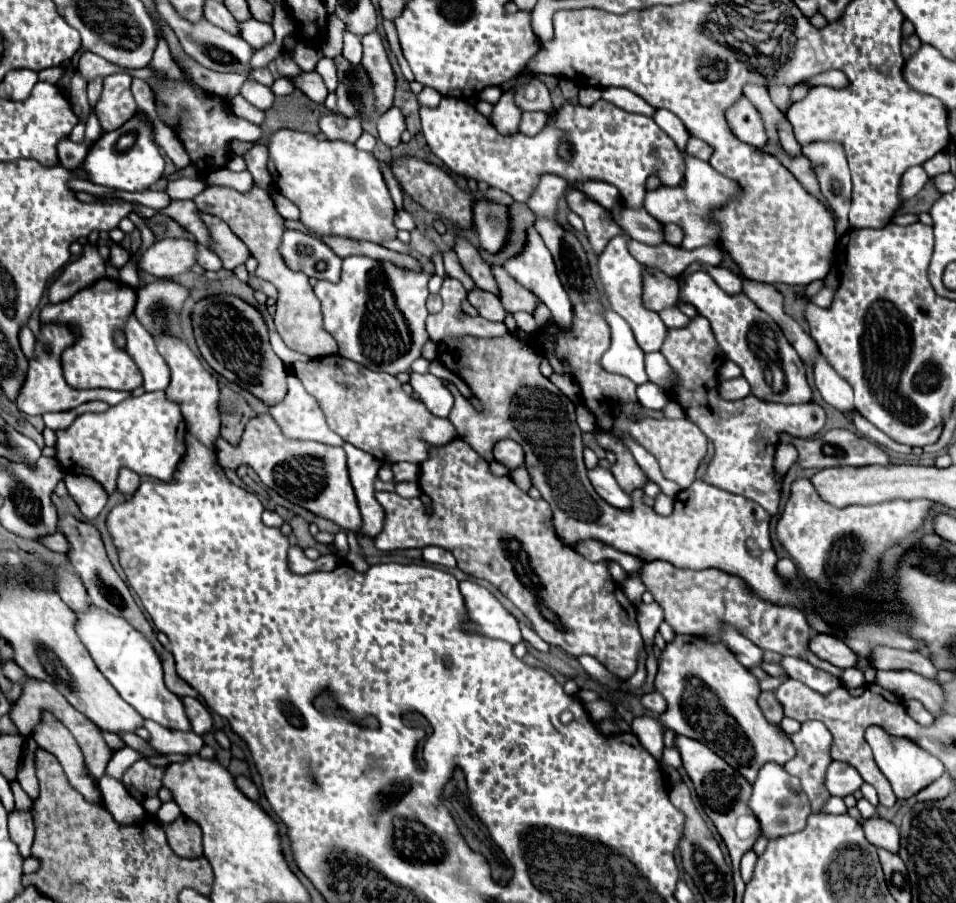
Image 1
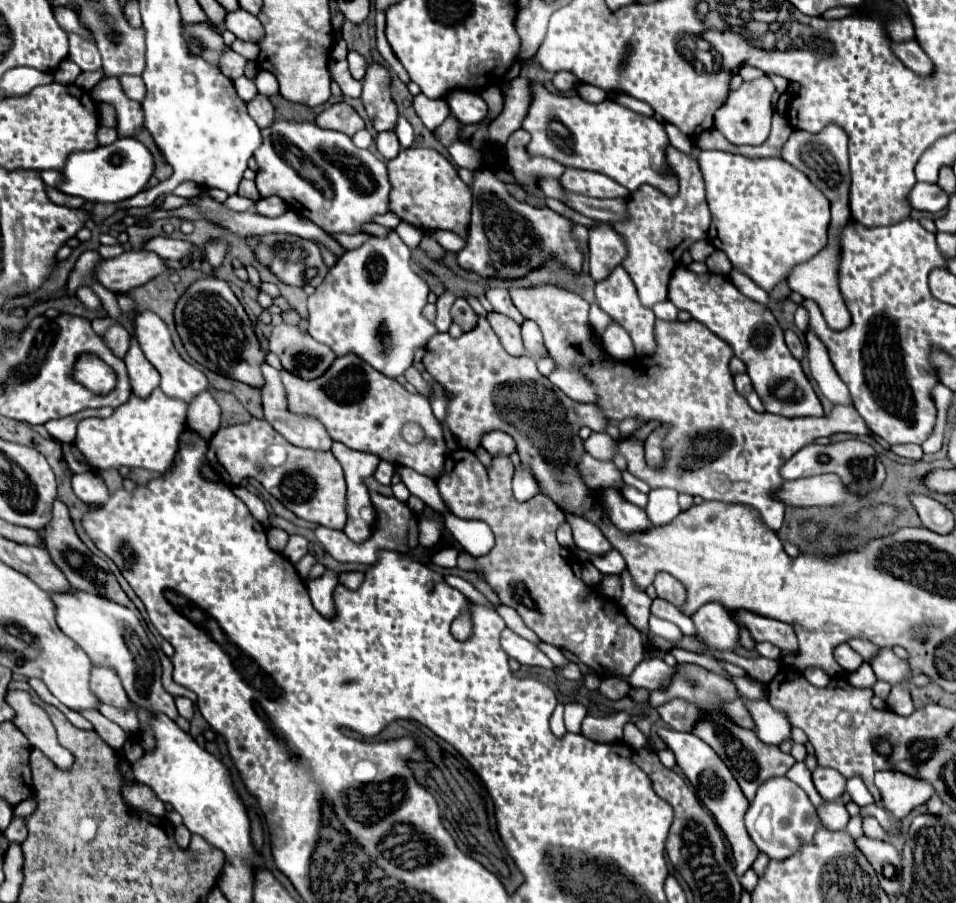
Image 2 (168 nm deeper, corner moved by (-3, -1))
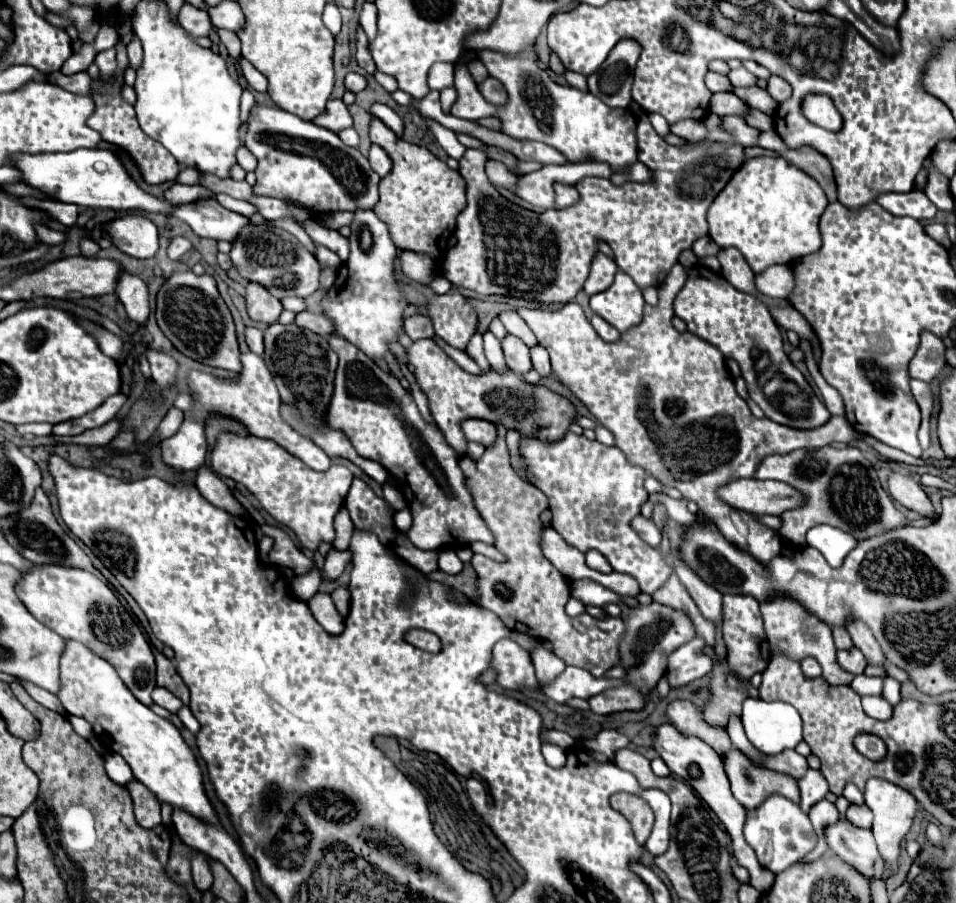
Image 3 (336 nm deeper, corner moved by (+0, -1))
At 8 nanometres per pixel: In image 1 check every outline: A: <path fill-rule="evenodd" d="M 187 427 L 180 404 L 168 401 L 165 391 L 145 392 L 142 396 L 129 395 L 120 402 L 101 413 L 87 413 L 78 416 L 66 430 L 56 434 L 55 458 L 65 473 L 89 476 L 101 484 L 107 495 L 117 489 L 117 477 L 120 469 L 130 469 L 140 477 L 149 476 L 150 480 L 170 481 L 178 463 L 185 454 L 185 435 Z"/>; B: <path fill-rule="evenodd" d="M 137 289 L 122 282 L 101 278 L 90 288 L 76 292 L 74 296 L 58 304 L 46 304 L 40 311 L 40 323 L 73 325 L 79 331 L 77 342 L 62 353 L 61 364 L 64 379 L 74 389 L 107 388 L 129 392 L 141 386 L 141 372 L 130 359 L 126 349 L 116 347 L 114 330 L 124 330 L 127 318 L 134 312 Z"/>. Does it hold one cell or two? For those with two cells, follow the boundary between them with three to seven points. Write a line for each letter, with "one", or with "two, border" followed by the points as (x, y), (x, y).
A: one
B: one

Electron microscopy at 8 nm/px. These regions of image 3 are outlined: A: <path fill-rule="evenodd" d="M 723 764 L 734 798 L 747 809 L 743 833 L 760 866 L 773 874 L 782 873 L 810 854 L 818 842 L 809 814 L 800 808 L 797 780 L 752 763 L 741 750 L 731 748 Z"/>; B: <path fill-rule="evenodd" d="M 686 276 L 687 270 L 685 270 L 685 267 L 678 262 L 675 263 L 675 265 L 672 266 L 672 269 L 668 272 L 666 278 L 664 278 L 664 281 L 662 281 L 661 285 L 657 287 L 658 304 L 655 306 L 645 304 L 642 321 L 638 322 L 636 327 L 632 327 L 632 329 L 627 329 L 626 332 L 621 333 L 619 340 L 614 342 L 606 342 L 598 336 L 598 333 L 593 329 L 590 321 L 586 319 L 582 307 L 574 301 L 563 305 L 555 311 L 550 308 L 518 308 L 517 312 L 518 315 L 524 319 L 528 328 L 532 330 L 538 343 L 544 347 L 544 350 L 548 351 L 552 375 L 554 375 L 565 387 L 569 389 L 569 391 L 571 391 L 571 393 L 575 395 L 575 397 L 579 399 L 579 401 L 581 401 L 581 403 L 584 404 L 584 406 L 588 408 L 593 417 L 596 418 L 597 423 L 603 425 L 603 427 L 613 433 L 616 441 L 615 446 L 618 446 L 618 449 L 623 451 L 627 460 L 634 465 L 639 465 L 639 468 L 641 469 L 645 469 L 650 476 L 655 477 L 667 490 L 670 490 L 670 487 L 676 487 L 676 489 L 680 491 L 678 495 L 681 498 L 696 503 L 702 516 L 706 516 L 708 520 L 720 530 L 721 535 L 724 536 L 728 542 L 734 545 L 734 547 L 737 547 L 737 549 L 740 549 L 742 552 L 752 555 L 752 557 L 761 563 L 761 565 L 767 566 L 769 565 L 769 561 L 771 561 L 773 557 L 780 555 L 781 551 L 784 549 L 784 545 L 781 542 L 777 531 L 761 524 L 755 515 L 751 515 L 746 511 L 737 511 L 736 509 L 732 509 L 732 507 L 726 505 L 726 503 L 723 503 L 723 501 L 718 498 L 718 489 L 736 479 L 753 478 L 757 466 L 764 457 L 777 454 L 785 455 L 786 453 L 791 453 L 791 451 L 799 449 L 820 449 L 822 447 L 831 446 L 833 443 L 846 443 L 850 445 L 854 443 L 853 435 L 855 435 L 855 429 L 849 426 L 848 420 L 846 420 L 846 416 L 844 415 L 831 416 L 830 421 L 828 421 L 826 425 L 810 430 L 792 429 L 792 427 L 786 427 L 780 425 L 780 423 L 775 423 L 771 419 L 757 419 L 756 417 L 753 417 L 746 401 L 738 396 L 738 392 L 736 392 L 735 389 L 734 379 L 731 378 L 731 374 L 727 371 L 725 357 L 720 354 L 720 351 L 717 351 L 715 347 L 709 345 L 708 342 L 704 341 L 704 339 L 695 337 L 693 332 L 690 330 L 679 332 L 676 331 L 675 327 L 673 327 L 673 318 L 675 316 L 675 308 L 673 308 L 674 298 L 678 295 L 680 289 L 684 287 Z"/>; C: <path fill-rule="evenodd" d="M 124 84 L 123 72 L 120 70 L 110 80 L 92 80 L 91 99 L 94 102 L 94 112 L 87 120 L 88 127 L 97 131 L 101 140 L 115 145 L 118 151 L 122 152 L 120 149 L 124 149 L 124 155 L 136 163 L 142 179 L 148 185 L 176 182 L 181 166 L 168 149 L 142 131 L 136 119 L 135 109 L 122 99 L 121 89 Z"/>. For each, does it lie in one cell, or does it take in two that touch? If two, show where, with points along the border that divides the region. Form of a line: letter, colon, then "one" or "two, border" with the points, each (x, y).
A: two, border (798, 804), (779, 793), (773, 793), (756, 808), (748, 811)
B: one
C: one

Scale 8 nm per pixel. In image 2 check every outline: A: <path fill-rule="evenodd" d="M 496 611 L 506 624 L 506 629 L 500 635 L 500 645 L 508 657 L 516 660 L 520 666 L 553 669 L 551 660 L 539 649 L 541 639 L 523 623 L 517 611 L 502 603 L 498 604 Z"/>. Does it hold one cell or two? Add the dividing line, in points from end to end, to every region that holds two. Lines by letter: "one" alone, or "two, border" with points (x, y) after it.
A: two, border (506, 628), (510, 628), (537, 645)

